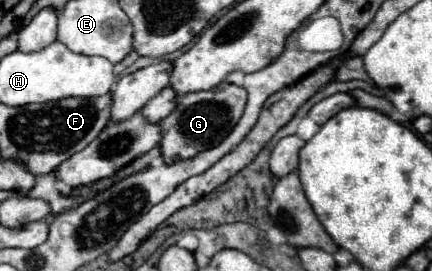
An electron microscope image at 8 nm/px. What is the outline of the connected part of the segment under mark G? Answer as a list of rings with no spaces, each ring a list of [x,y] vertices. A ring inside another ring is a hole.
[[[237,85],[215,87],[209,91],[195,91],[195,93],[177,97],[175,111],[161,121],[161,125],[163,125],[163,139],[161,139],[163,159],[167,163],[175,163],[177,159],[189,159],[217,143],[221,143],[221,139],[225,139],[225,135],[241,119],[245,103],[247,103],[247,91]]]

